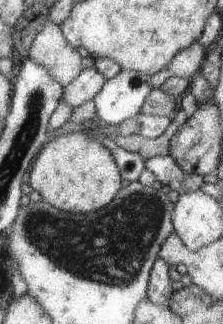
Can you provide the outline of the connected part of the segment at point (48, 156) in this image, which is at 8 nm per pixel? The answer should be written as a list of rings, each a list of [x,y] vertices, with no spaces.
[[[85,131],[56,137],[44,146],[29,174],[28,190],[37,191],[42,200],[71,214],[91,214],[108,207],[125,181],[112,152]]]

